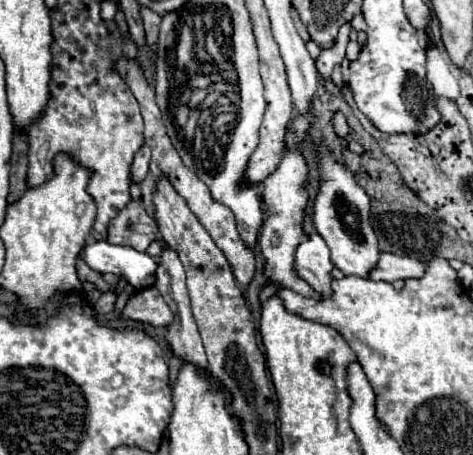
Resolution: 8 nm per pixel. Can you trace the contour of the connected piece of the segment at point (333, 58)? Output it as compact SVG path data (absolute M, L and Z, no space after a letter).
M346 22L342 26L342 34L338 36L336 44L334 44L334 50L322 50L322 54L316 58L316 72L322 76L322 78L330 78L332 74L332 68L336 64L340 64L344 60L344 52L346 52L346 44L348 44L348 34L352 30L352 24Z

